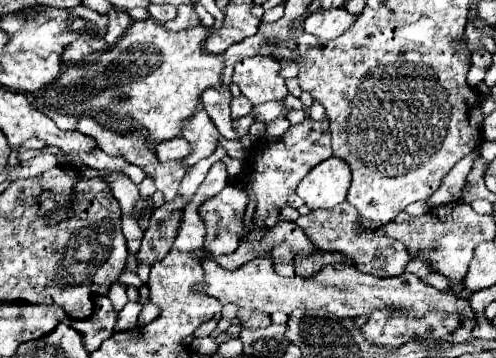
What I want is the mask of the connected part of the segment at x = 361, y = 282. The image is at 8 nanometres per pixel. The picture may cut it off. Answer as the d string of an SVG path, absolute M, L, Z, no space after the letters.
M271 256L255 258L243 264L237 270L225 270L215 260L205 258L201 262L205 272L205 290L217 298L221 304L237 304L241 308L255 308L259 312L273 314L277 310L291 314L295 308L323 308L339 318L357 318L363 314L371 314L377 308L397 308L409 310L415 316L423 316L427 310L439 312L459 312L463 316L471 316L475 320L475 312L471 310L465 298L457 298L449 292L441 292L433 286L423 284L415 274L399 274L393 278L375 278L373 274L359 272L353 264L331 264L321 268L313 276L279 276L273 268Z

